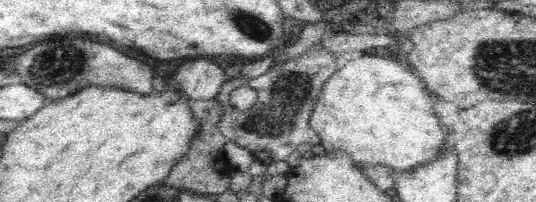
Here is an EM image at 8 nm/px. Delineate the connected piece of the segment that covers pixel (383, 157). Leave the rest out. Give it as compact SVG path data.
M381 51L350 59L331 74L319 91L309 126L318 133L320 144L327 152L345 151L355 162L390 165L399 174L435 159L444 142L444 130L439 127L431 95L423 81L409 65L394 61Z

